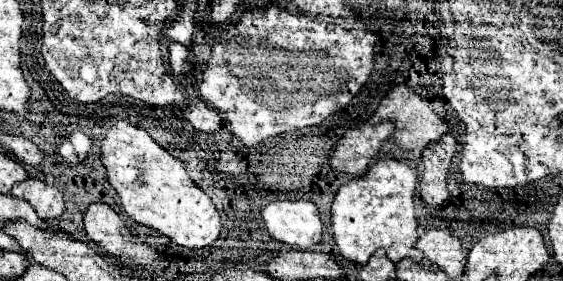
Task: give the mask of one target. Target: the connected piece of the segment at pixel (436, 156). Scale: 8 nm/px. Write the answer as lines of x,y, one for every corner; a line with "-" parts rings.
443,135
441,141
427,147
421,153
423,173
421,173
421,199
429,205
441,205
449,191
447,191
447,169
451,167
451,159
455,153
457,141
451,135

